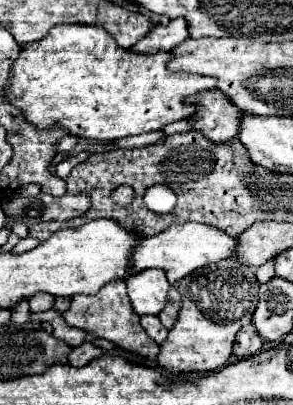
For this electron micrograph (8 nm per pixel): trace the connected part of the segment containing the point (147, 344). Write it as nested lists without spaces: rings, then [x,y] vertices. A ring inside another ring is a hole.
[[[110,281],[106,283],[98,295],[74,295],[70,309],[64,313],[70,327],[82,329],[94,337],[102,337],[106,341],[112,341],[116,347],[124,349],[126,353],[134,353],[140,357],[156,359],[160,347],[156,341],[152,341],[146,331],[140,325],[140,317],[132,311],[132,305],[126,295],[126,283],[124,281]],[[76,309],[76,311],[74,311]],[[78,321],[78,325],[76,325]]]

